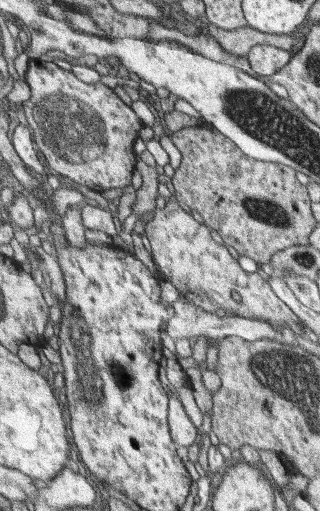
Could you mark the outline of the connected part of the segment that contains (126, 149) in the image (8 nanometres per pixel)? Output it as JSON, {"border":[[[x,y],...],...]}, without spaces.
{"border":[[[30,61],[26,77],[31,86],[31,100],[22,102],[28,124],[33,129],[33,137],[39,151],[43,151],[49,166],[62,176],[105,194],[108,190],[131,186],[138,170],[138,155],[135,142],[144,130],[143,118],[129,106],[113,88],[99,83],[83,82],[75,72],[64,70],[55,62]]]}

